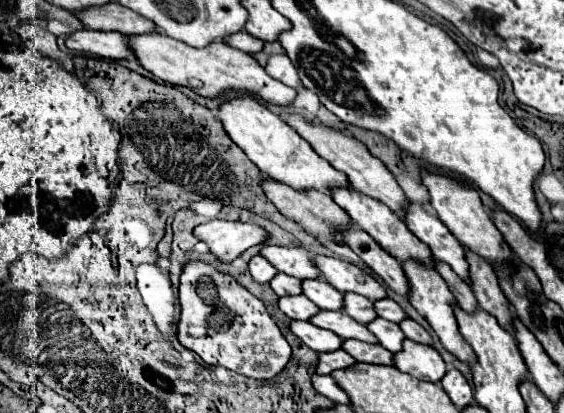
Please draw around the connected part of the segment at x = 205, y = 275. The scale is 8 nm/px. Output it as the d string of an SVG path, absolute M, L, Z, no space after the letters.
M189 261L183 265L183 273L179 277L179 305L181 317L177 323L177 339L183 347L197 353L207 365L223 365L239 375L265 381L279 375L289 363L291 345L283 337L273 317L267 313L263 301L239 285L231 275L215 269L211 263Z

